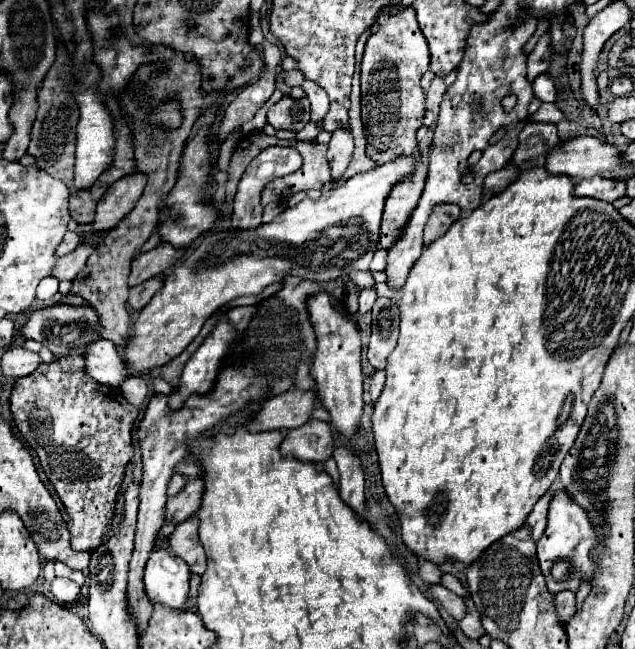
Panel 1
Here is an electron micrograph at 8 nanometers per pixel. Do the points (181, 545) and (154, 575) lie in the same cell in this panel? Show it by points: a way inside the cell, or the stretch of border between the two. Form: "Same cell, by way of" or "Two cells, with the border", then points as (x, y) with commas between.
Two cells, with the border (166, 546), (170, 548), (171, 552), (173, 552), (173, 554), (176, 555), (177, 558), (180, 558), (182, 561), (185, 561), (188, 564), (191, 574)

